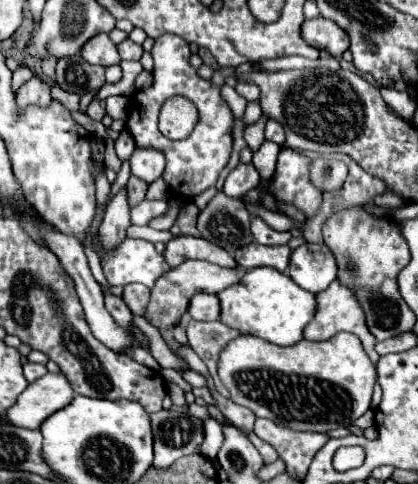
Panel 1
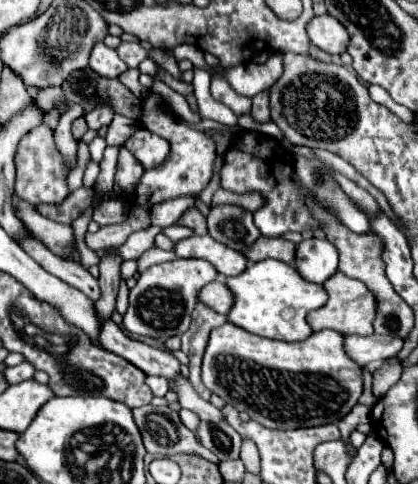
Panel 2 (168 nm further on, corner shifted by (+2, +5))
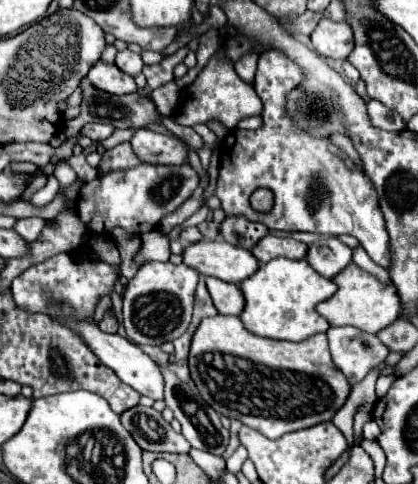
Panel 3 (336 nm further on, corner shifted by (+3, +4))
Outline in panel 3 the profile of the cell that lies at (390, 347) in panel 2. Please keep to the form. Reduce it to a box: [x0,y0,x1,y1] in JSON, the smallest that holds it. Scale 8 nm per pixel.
[326,326,390,386]

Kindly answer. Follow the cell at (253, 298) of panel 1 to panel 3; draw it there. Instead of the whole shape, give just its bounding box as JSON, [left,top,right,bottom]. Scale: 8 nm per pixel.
[240,260,338,342]

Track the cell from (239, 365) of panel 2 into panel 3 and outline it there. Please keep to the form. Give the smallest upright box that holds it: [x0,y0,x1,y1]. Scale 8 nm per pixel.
[188,314,350,440]

